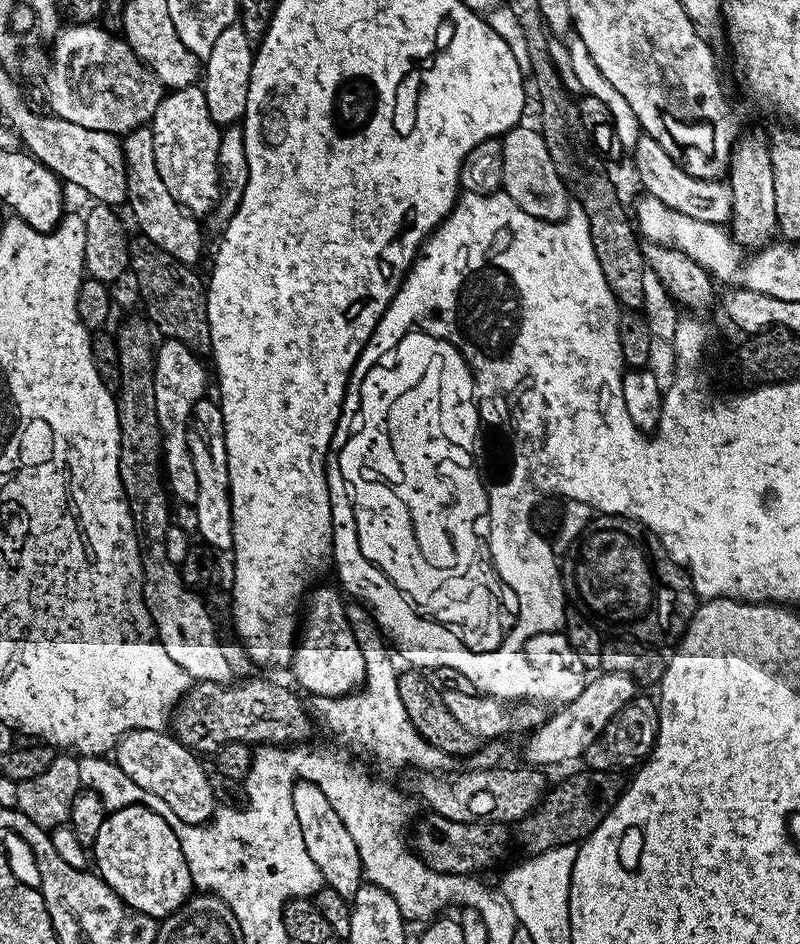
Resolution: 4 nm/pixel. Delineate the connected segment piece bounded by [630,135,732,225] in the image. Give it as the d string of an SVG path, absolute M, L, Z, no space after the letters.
M641 135L635 148L631 149L630 156L636 163L636 172L640 175L640 184L644 187L643 191L649 196L658 198L658 202L666 202L666 206L670 206L670 210L678 210L678 214L686 214L686 218L698 218L698 222L727 225L731 221L732 189L723 179L694 179L690 174L686 174L686 170L682 170L682 166L678 166L674 162L674 158L670 158L670 154L666 154L666 150L662 150L662 146L658 146L658 142L654 138L646 135Z

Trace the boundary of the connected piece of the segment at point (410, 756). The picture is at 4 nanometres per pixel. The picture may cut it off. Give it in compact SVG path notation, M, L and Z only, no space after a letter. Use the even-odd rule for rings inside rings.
M352 603L347 605L348 625L366 662L364 683L362 690L340 696L340 720L328 720L323 731L327 735L336 736L340 744L349 744L352 748L361 748L362 751L377 756L384 764L397 764L400 768L409 764L415 770L447 769L450 757L442 750L430 746L430 742L418 734L414 722L410 722L406 714L406 706L402 706L396 681L398 672L397 669L392 669L392 660L384 645L385 637L373 619L372 612L363 603Z

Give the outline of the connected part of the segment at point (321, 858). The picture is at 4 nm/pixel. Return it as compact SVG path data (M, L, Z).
M297 782L292 787L292 801L302 838L306 842L306 850L310 858L314 858L314 866L318 866L318 870L323 874L325 885L338 890L338 894L343 896L355 896L362 883L362 869L358 846L354 838L350 838L350 830L342 826L342 818L338 818L334 806L330 806L326 794L322 794L316 784Z

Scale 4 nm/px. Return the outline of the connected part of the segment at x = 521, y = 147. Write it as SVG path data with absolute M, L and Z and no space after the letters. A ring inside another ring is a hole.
M524 127L511 128L500 140L504 155L502 191L514 202L518 202L518 206L526 210L526 214L530 214L533 220L563 220L570 207L568 186L558 174L558 166L554 166L550 150L546 150L544 135L535 127Z

